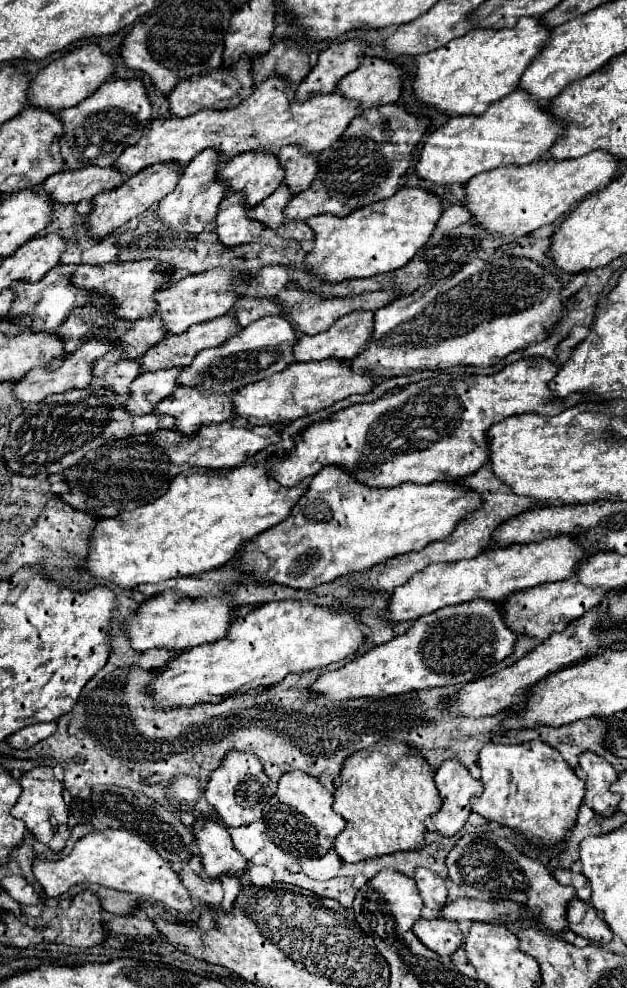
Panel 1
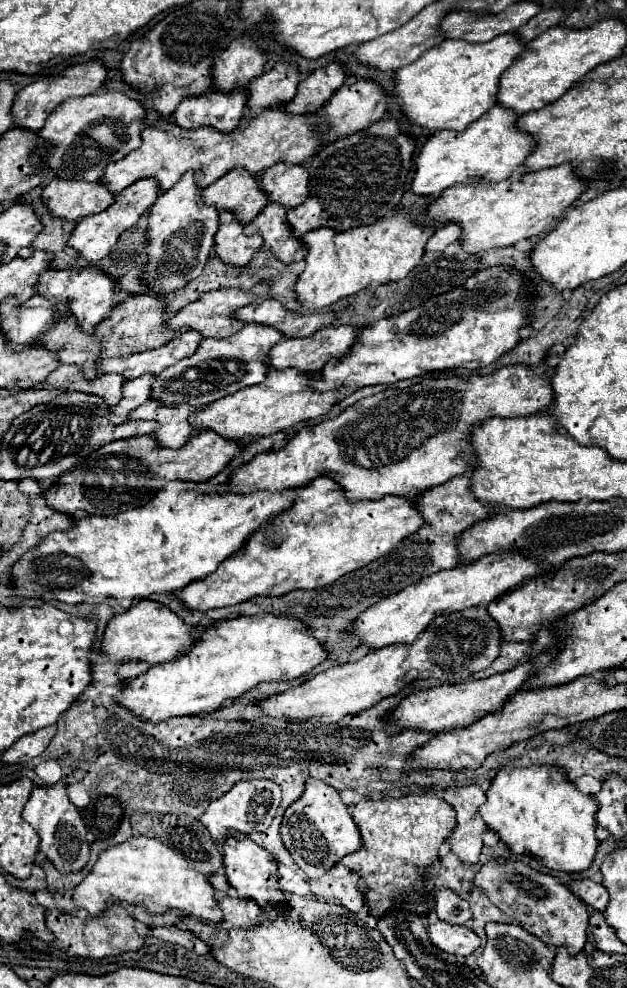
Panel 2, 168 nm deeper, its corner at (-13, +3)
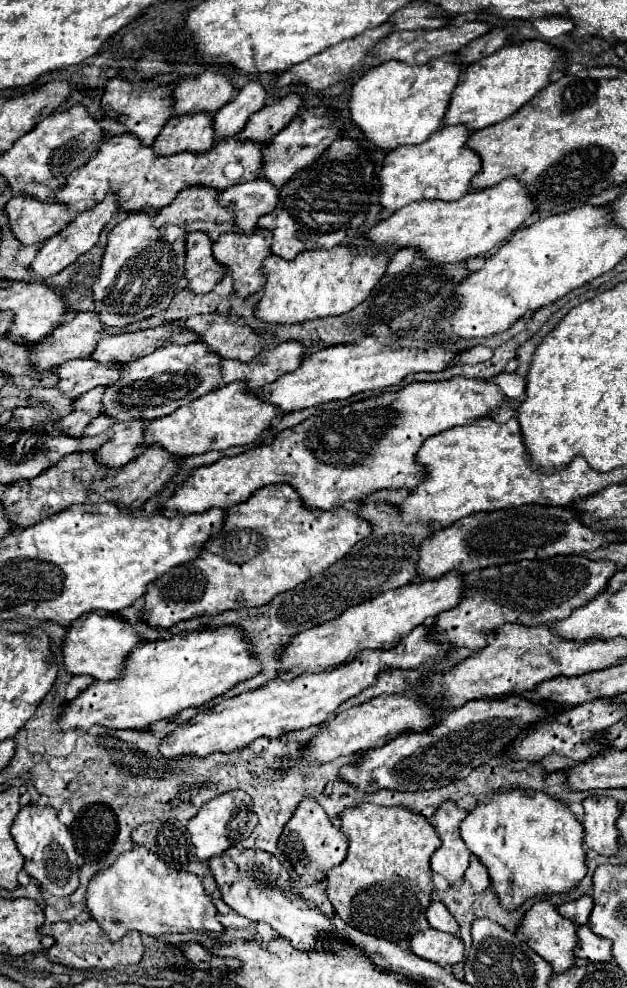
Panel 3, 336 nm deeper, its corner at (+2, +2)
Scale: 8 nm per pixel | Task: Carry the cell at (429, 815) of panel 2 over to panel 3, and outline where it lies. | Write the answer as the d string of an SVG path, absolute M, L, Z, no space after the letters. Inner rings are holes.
M362 803L346 809L340 815L340 831L348 837L348 855L342 865L328 871L328 899L334 905L334 911L354 929L360 929L368 935L388 939L394 943L410 941L422 929L428 929L426 909L430 905L430 895L436 889L430 873L430 857L440 847L440 837L436 829L422 815L408 811L404 807L380 807Z

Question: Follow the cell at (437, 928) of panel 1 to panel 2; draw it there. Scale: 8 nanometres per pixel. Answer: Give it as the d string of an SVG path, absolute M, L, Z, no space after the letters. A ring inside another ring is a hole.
M437 920L429 926L429 940L439 950L455 956L469 956L479 948L479 938L471 928L449 924L443 920Z

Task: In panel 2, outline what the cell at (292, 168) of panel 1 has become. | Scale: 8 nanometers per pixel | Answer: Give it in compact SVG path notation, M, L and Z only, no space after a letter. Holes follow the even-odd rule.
M277 162L275 166L263 170L259 174L261 188L267 190L271 202L279 202L285 208L295 208L303 200L307 200L307 168L303 164L285 166L285 162Z

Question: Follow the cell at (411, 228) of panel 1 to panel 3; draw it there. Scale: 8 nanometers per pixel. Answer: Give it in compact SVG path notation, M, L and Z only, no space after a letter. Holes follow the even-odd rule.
M350 247L304 251L294 261L270 255L264 259L264 293L254 307L254 317L264 323L294 325L322 317L336 317L364 301L388 267L386 253L358 253Z

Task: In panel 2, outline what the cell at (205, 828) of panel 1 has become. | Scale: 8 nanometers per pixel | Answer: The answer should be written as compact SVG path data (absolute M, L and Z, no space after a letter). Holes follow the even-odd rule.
M229 834L229 838L223 840L221 850L223 850L223 866L225 866L227 880L237 890L237 894L241 898L253 898L261 908L265 908L269 902L279 910L287 906L287 900L285 900L285 896L283 896L283 892L278 886L277 864L265 848L255 844L249 836Z

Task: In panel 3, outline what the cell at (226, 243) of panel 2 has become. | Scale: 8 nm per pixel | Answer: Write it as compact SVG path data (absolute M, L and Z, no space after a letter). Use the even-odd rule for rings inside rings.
M202 231L188 233L186 237L186 271L188 289L192 293L210 293L224 277L224 267L212 255L212 241Z

